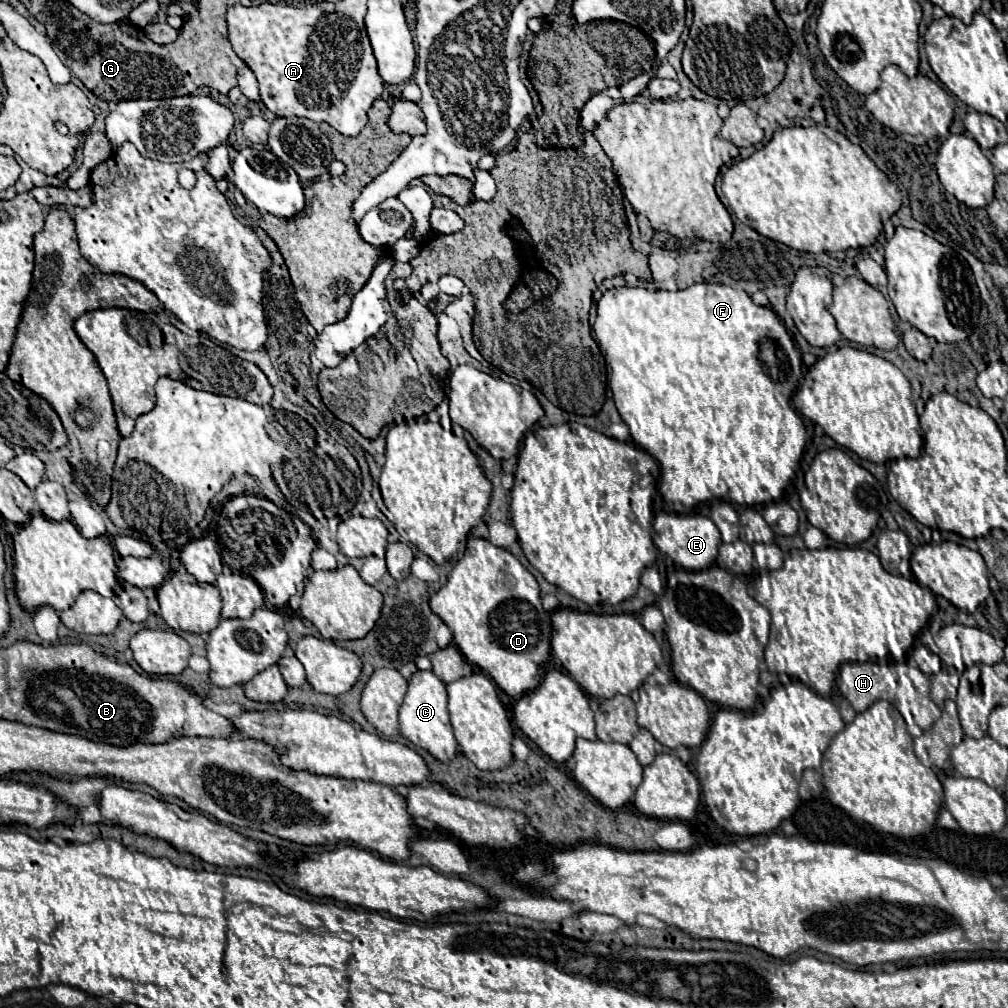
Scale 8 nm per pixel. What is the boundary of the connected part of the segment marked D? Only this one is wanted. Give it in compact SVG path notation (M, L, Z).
M471 536L467 542L465 556L449 574L447 584L429 598L429 606L449 626L449 630L453 632L455 646L461 650L467 662L479 666L505 694L519 698L525 692L537 688L545 674L545 664L551 652L551 616L541 606L535 576L511 552L493 546L489 540Z

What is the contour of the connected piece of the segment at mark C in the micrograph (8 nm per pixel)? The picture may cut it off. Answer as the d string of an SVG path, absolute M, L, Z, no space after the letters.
M417 670L409 680L409 690L399 708L399 730L411 744L427 750L433 758L441 762L449 762L453 760L453 756L457 756L457 740L453 736L449 720L445 684L433 672Z

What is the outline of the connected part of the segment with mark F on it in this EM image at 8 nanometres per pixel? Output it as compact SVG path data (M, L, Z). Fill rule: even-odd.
M703 282L677 292L665 292L665 290L651 292L645 288L623 286L623 288L607 290L601 296L601 300L597 302L597 318L595 318L593 330L595 330L595 340L600 346L607 365L611 368L609 387L623 422L629 426L630 437L639 448L647 450L661 464L659 492L663 494L663 500L669 512L687 514L693 510L693 506L709 500L725 500L735 506L757 506L757 504L771 504L773 500L779 500L785 486L789 484L789 480L800 467L803 448L807 442L807 432L803 426L803 420L791 406L791 396L803 372L801 354L797 352L795 342L787 334L783 322L771 308L755 306L743 290L735 290L723 284Z

